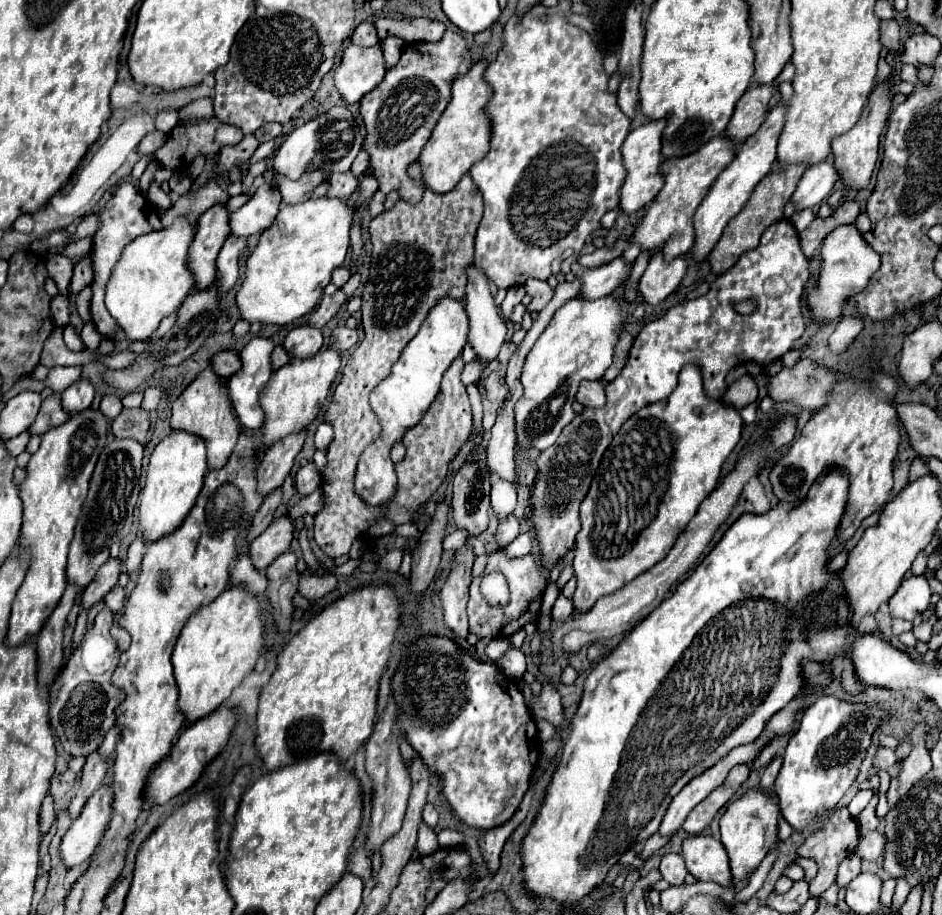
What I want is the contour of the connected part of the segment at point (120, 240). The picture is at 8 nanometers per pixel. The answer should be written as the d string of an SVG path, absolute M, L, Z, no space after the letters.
M123 183L115 195L105 203L105 207L99 211L99 217L101 217L101 229L95 233L93 237L93 249L91 249L91 259L93 259L93 299L91 299L91 319L93 319L93 325L97 327L97 331L107 337L107 339L115 339L117 331L119 331L119 325L117 321L109 315L105 303L103 303L103 297L105 297L105 285L111 277L111 271L113 267L117 265L125 245L129 245L131 241L135 241L137 237L145 235L145 233L151 233L151 231L157 231L161 229L161 221L159 221L159 213L157 213L157 207L153 207L137 187L133 187L131 183Z

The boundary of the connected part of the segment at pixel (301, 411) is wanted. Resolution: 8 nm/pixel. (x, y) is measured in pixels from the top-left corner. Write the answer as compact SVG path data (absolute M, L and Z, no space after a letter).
M323 347L313 357L291 359L287 365L283 365L281 369L277 369L273 373L271 383L267 385L267 391L263 391L263 397L261 397L261 405L265 411L265 425L263 425L265 447L303 429L317 417L317 413L321 411L321 407L329 395L329 389L337 377L341 359L343 359L343 353L339 349Z

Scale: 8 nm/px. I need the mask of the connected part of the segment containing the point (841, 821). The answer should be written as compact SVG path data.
M845 807L841 809L835 809L829 813L831 817L827 817L821 827L809 835L805 839L805 843L799 847L799 857L805 857L805 859L813 859L819 867L815 879L809 883L809 895L811 897L819 897L825 889L829 889L833 883L835 883L835 875L837 875L837 865L841 859L845 859L847 855L851 855L851 851L855 851L857 847L857 839L859 839L859 825L855 821L855 817L849 815L849 811Z

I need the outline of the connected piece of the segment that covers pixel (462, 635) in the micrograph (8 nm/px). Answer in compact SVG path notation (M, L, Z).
M465 547L455 551L457 567L449 573L443 589L441 589L441 603L445 625L453 631L457 639L467 639L467 615L465 605L469 599L469 583L471 583L471 565L475 561L473 553Z

